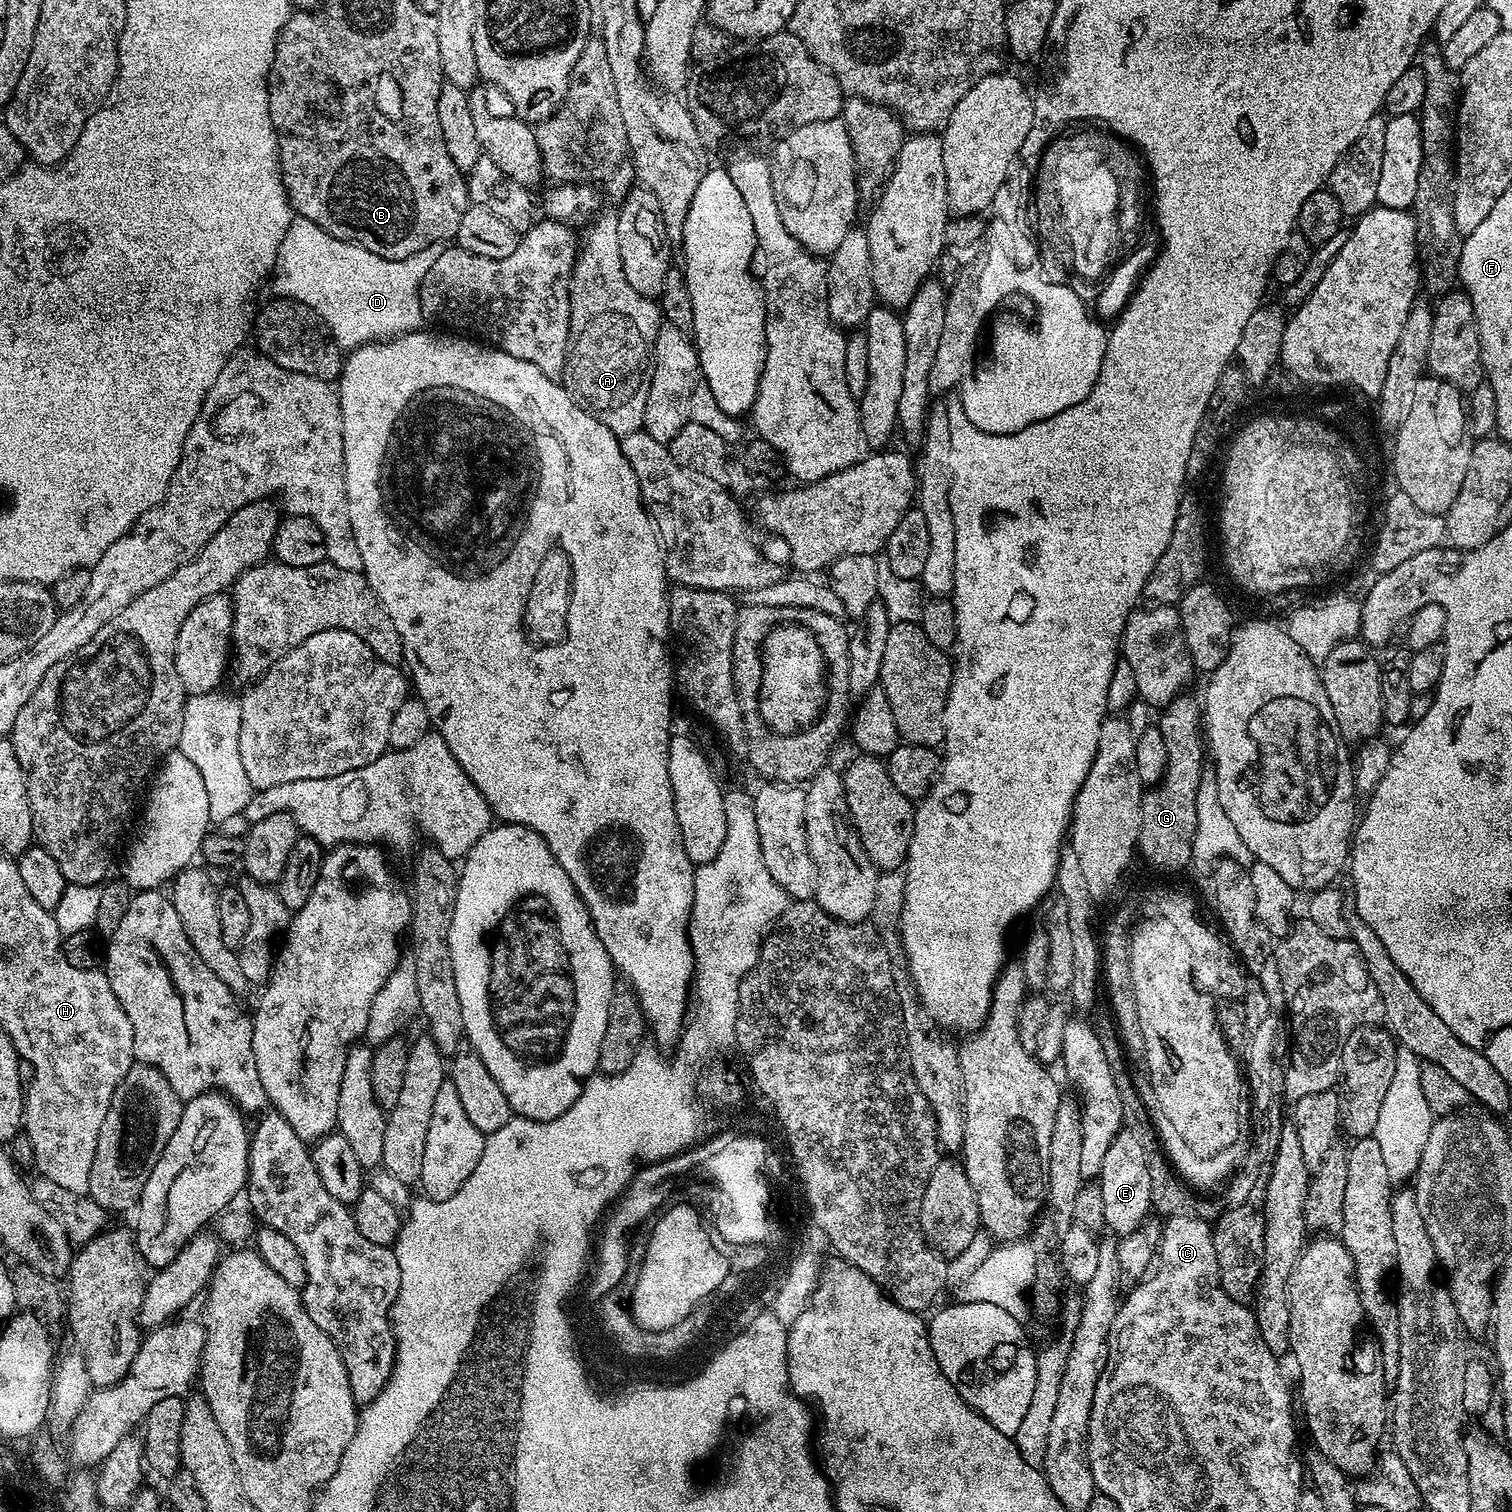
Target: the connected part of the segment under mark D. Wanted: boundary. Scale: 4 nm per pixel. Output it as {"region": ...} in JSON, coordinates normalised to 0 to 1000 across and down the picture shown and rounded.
{"region":[[[194,144],[189,152],[189,157],[187,157],[187,163],[184,163],[184,171],[179,181],[179,188],[183,196],[196,198],[208,205],[220,222],[224,222],[227,228],[238,229],[239,228],[253,226],[261,222],[267,222],[269,220],[276,219],[281,214],[278,204],[278,190],[279,184],[282,184],[282,179],[287,176],[292,165],[292,162],[286,161],[268,172],[256,172],[250,168],[245,168],[245,165],[239,163],[216,155],[216,152],[208,149],[208,147]]]}

